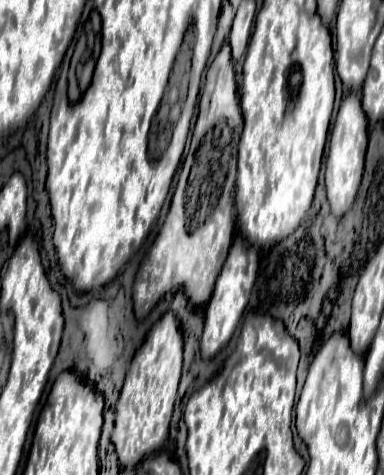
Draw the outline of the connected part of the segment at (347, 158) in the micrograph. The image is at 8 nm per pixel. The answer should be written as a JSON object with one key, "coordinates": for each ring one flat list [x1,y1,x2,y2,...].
{"coordinates":[[348,94,340,104,340,112,330,136,330,150,326,162,326,192,332,216,336,220,340,220,356,200,356,192,364,172,366,146,368,146,368,120,364,118,364,110,360,106,360,94]]}

